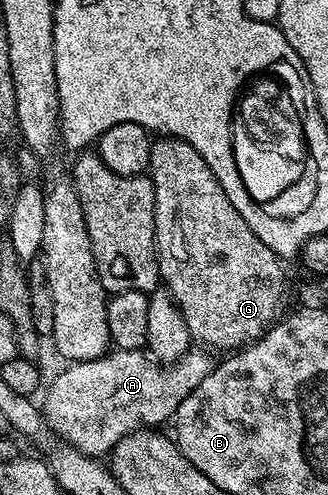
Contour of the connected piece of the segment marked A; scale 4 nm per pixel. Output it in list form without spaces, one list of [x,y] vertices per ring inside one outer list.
[[[115,349],[92,361],[76,361],[68,364],[51,381],[47,389],[47,402],[42,402],[41,412],[46,420],[48,430],[55,433],[64,445],[71,445],[87,457],[103,459],[110,454],[115,445],[126,433],[133,433],[143,427],[159,427],[162,421],[170,422],[175,416],[175,408],[184,401],[201,383],[205,375],[213,368],[212,354],[207,351],[194,353],[188,351],[174,362],[173,367],[156,366],[138,349]]]

